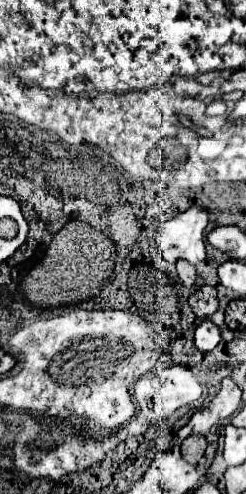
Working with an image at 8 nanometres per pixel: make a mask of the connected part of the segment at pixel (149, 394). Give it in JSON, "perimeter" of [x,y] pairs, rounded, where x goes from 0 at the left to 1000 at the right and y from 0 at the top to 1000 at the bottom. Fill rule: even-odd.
{"perimeter":[[[642,735],[589,763],[573,763],[545,779],[545,804],[565,824],[565,836],[508,860],[508,872],[484,872],[476,881],[500,889],[541,885],[541,881],[573,881],[589,877],[606,864],[622,864],[638,852],[679,848],[711,828],[793,816],[817,804],[817,775],[785,763],[785,755],[728,737],[663,741]]]}

